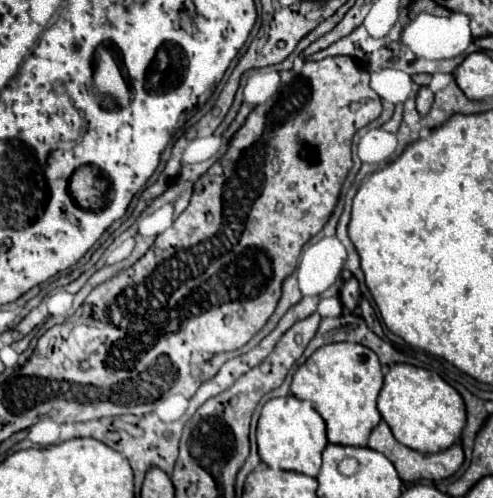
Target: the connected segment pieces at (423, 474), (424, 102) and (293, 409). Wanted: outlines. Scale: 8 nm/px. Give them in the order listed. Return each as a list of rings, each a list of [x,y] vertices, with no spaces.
[[[384,420],[372,430],[370,440],[368,440],[368,448],[382,452],[382,454],[394,464],[394,468],[398,470],[398,474],[400,474],[400,478],[402,478],[404,482],[416,482],[416,480],[422,480],[422,478],[428,478],[428,480],[450,478],[450,476],[462,466],[462,462],[464,462],[464,452],[462,452],[462,446],[460,446],[460,444],[454,444],[454,446],[450,446],[448,450],[438,452],[438,454],[422,454],[422,452],[416,452],[416,450],[412,450],[412,448],[400,444],[400,442],[394,438],[390,426],[388,426]]]
[[[422,86],[420,92],[418,92],[418,98],[416,98],[416,108],[418,108],[418,112],[420,112],[422,116],[428,114],[428,110],[430,110],[430,106],[432,106],[432,100],[434,100],[432,90],[426,88],[426,86]]]
[[[292,394],[268,400],[258,420],[256,438],[258,438],[260,458],[270,468],[282,468],[292,472],[302,472],[308,476],[318,476],[322,450],[326,448],[328,440],[326,440],[326,422],[314,410],[312,404],[302,402]]]

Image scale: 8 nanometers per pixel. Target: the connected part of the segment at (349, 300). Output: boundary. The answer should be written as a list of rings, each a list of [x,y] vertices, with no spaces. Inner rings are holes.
[[[350,278],[348,282],[344,282],[342,290],[340,290],[340,298],[346,310],[354,310],[360,302],[360,290],[358,290],[358,280]]]

